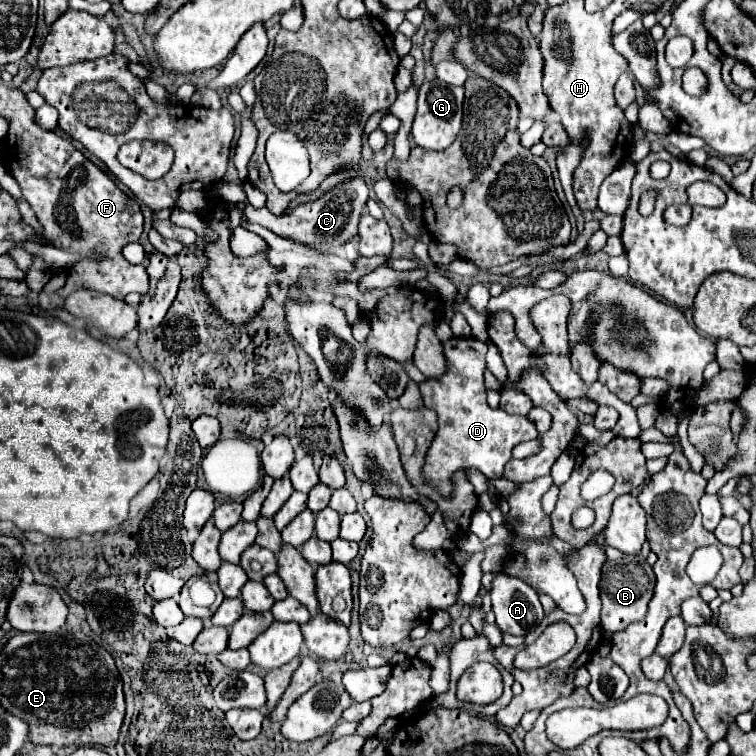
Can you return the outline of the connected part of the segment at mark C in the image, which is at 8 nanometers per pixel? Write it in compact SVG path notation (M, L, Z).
M358 178L354 182L348 182L340 188L334 188L326 194L322 194L316 202L308 202L308 204L302 204L298 206L296 210L290 212L290 216L274 216L270 214L266 208L254 208L248 198L246 198L246 192L242 190L240 184L230 184L230 182L222 182L222 184L216 184L220 196L224 200L232 200L232 202L244 202L246 204L246 216L248 216L248 222L256 222L268 230L272 230L274 234L278 236L284 236L284 238L290 238L294 242L300 242L300 244L306 244L306 246L312 246L320 252L328 252L330 248L334 246L342 246L346 244L348 240L354 238L356 234L356 226L358 226L358 220L362 216L362 210L364 210L364 204L368 200L368 186Z

